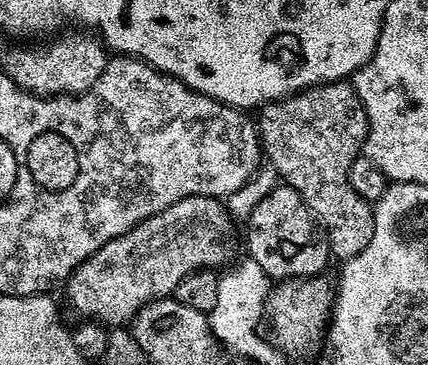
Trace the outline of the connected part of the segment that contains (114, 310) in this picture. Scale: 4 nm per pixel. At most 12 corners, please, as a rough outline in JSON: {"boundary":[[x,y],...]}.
{"boundary":[[219,197],[184,198],[65,281],[79,317],[129,325],[235,259]]}

